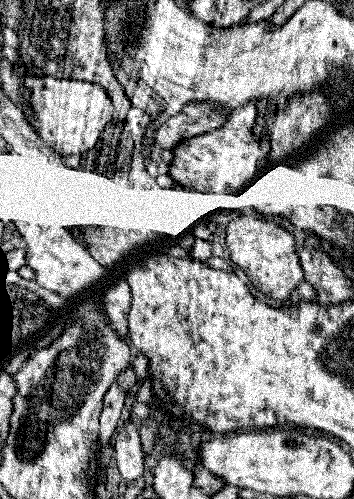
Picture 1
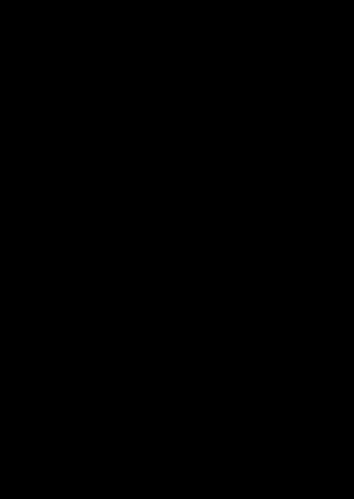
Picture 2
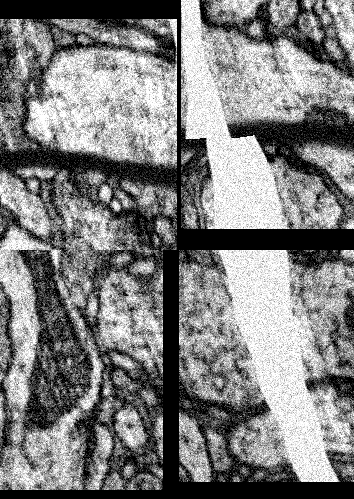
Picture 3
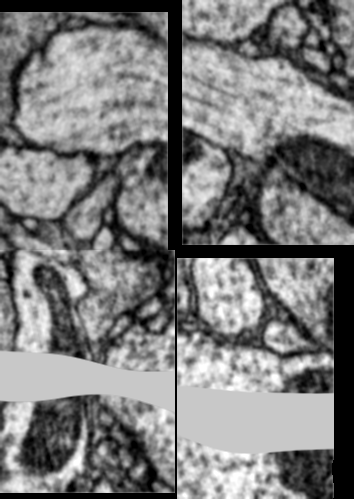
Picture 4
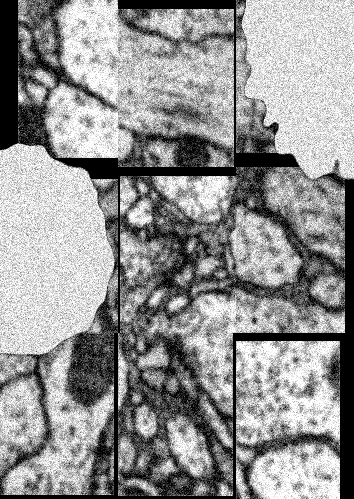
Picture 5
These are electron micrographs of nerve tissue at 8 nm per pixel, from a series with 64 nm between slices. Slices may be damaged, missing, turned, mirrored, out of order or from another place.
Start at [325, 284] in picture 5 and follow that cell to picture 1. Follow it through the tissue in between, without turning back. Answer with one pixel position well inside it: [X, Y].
[332, 285]

